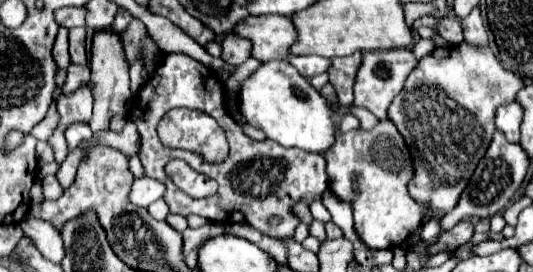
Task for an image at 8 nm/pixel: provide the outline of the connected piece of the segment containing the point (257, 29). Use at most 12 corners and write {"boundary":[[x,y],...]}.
{"boundary":[[250,16],[234,34],[260,62],[286,60],[298,38],[288,16]]}

